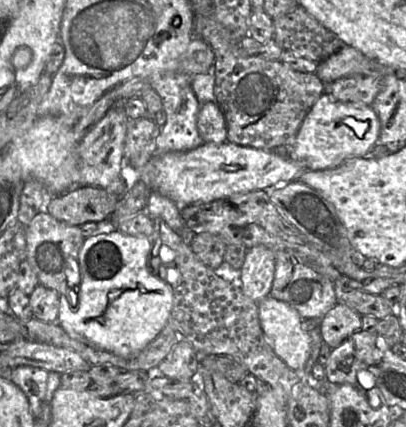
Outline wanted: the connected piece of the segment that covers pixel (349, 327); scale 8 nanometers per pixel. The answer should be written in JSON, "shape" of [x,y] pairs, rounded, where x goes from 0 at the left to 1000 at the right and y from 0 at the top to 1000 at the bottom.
{"shape":[[[830,710],[786,754],[796,803],[830,815],[889,770],[889,742],[862,719]]]}

